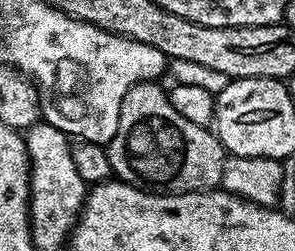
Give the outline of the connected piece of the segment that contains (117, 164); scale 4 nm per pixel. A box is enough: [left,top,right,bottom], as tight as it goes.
[108,81,228,193]

